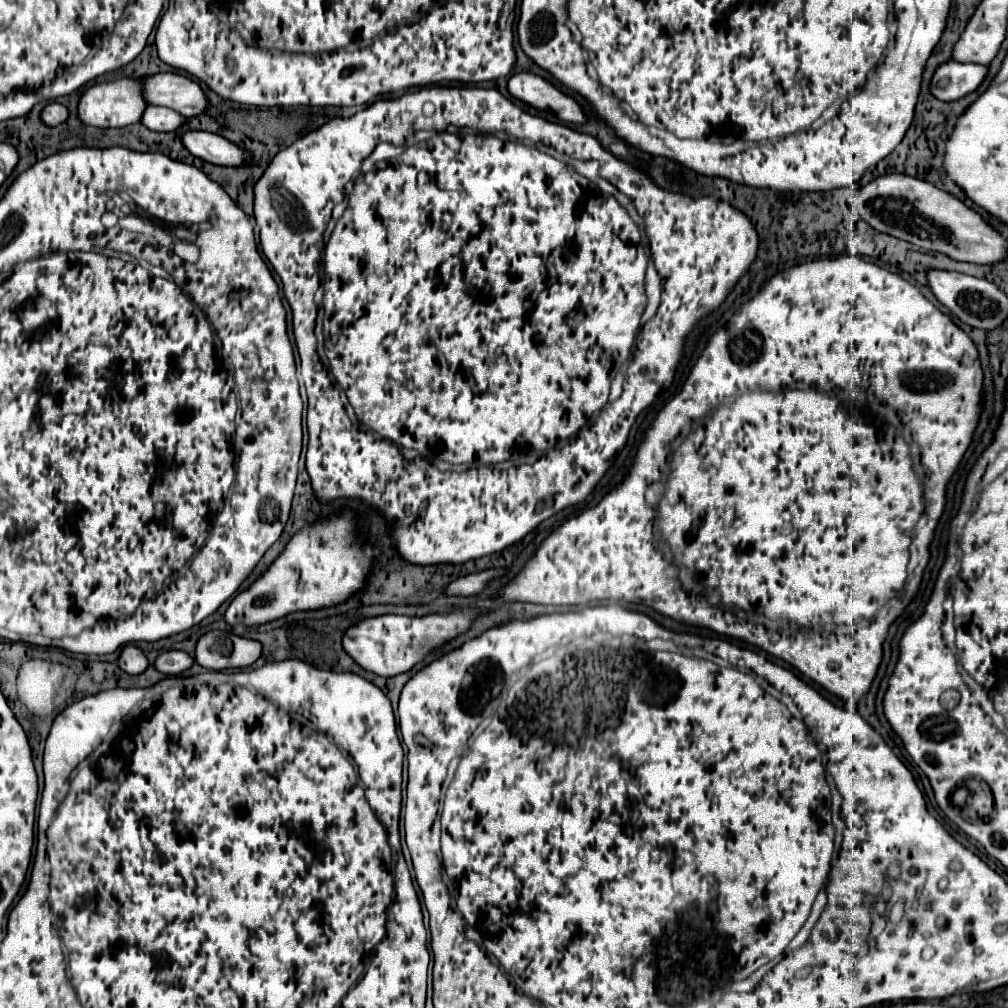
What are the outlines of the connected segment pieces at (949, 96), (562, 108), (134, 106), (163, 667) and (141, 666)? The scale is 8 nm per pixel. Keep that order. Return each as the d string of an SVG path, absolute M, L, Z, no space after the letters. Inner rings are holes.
M947 61L937 67L929 91L939 101L955 101L965 97L967 93L973 93L985 79L985 73L987 67L983 65Z
M517 73L509 79L507 87L515 99L525 101L541 111L553 111L561 121L587 123L589 119L577 99L563 93L551 81L543 79L541 75Z
M117 79L117 81L89 87L77 103L77 115L81 123L93 125L93 127L127 127L127 125L139 123L145 107L147 105L141 97L141 85L133 79Z
M167 651L167 653L161 653L157 659L155 659L155 669L165 673L165 675L179 675L183 673L185 669L189 669L193 663L193 657L183 653L183 651Z
M125 645L121 649L121 655L117 659L117 665L119 665L119 669L123 669L129 675L137 675L137 673L143 673L149 663L147 663L147 657L143 655L143 651L139 647Z

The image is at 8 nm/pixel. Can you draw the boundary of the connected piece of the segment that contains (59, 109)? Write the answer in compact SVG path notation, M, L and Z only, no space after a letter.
M49 103L43 111L41 111L41 121L47 125L47 127L55 127L59 123L63 123L67 119L67 109L59 103Z

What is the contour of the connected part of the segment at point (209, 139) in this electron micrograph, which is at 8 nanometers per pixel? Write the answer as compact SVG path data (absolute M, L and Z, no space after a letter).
M185 131L181 143L189 149L191 155L209 161L213 165L243 165L249 161L249 153L241 147L225 141L223 137L207 131Z

